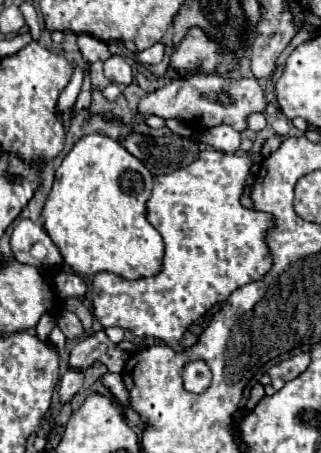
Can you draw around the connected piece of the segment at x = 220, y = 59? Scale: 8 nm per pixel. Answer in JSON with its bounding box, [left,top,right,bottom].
[172,28,230,74]

